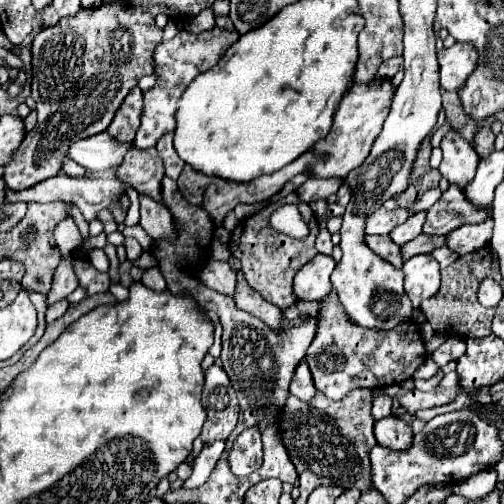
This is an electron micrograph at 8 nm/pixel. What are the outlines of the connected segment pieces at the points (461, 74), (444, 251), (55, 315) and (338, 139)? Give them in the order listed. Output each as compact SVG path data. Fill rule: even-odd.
M453 44L451 48L439 50L439 74L441 74L441 88L443 90L459 90L467 76L477 66L477 50L471 44Z
M437 248L431 256L439 262L439 266L441 266L441 268L447 268L453 260L457 260L457 254L455 254L455 252L451 252L449 248Z
M63 299L61 301L58 301L54 304L52 304L46 312L45 320L48 324L49 322L52 322L53 320L56 320L63 316L63 314L66 312L67 308L69 307L70 303L67 299Z
M383 80L381 84L355 84L341 100L339 108L335 110L333 118L333 128L331 134L325 140L319 140L315 144L315 154L327 156L313 166L307 168L307 174L313 178L339 178L345 180L351 170L361 166L365 158L371 152L371 146L375 142L375 136L379 136L379 128L383 126L383 120L387 118L391 100L393 100L395 88L391 86L389 80Z

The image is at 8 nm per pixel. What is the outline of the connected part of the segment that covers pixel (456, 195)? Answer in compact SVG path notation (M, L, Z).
M451 184L447 192L427 210L427 220L423 224L423 234L443 236L463 224L479 224L491 216L491 210L475 208L459 189Z

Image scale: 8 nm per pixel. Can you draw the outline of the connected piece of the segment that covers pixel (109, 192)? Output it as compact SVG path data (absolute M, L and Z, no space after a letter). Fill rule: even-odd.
M55 174L53 178L47 178L23 192L11 192L11 190L5 190L5 200L7 202L53 202L53 200L65 200L65 202L71 202L75 204L81 214L85 216L87 222L91 222L95 218L95 212L107 208L111 210L111 214L115 216L117 224L121 224L127 216L127 212L121 208L121 196L125 194L125 184L121 184L119 180L99 180L99 178L71 178L67 174Z

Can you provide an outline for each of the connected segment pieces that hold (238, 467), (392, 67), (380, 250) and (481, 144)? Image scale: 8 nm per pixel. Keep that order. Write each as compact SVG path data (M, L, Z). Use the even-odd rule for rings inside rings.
M257 428L243 430L229 450L229 466L235 476L249 476L261 468L263 450L261 450L261 434Z
M391 58L379 66L379 76L381 78L393 78L401 70L401 58Z
M365 236L365 244L369 248L373 248L373 252L377 256L381 256L383 260L387 260L389 264L393 264L395 268L401 268L403 266L403 260L401 260L401 248L391 242L389 236Z
M479 128L475 132L475 150L481 158L489 156L489 152L493 150L493 142L495 142L495 134L489 128Z

